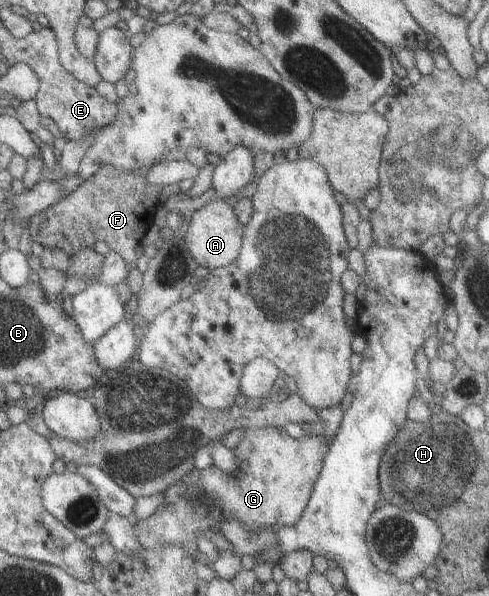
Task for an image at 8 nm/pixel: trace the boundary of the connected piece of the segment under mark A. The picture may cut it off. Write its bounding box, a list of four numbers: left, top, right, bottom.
[184,198,243,269]

